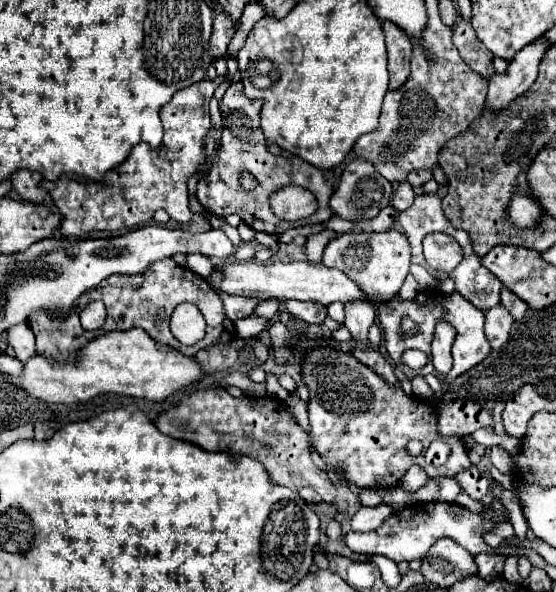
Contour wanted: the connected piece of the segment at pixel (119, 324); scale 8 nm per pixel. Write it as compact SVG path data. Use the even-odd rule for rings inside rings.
M164 259L164 261L156 261L150 267L146 267L142 273L136 275L114 275L106 281L102 281L100 287L84 293L80 299L84 299L86 303L100 299L106 305L106 323L100 327L100 335L110 333L110 331L126 331L130 327L142 327L154 341L164 343L172 349L178 349L180 353L186 353L188 357L194 357L200 349L220 343L222 333L224 333L224 305L218 297L218 291L210 287L210 283L206 279L202 279L200 275L192 273L190 269L184 269L180 265L176 265L172 259ZM190 301L194 303L200 313L206 319L206 337L192 347L186 347L182 343L178 343L168 327L170 323L170 315L176 309L176 305Z

